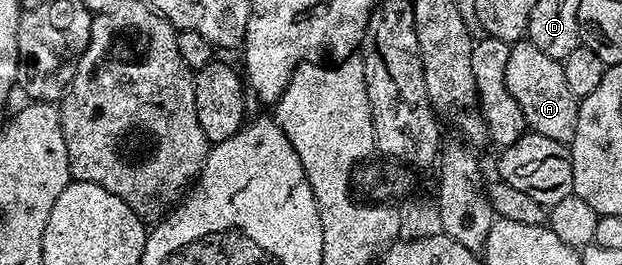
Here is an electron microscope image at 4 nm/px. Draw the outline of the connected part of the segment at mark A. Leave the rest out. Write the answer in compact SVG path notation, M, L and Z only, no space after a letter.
M527 37L520 38L510 46L510 57L506 61L506 89L514 96L514 101L522 108L528 131L533 135L550 137L550 141L571 144L574 129L578 129L578 109L580 104L570 93L566 82L564 64L561 60L542 53Z

